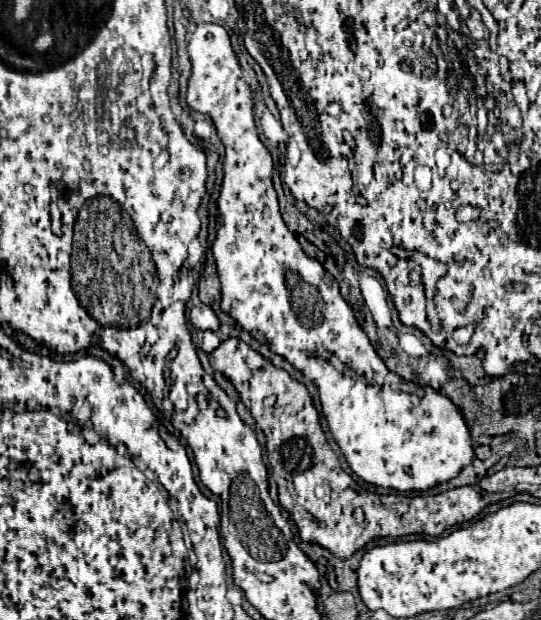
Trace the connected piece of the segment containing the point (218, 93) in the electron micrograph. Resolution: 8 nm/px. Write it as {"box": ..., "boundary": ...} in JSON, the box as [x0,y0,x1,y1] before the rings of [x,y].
{"box":[187,23,473,491],"boundary":[[[217,23],[197,25],[187,49],[193,65],[187,89],[187,105],[199,113],[207,113],[213,119],[221,141],[225,143],[225,177],[221,195],[217,199],[219,225],[217,239],[211,247],[221,279],[221,309],[257,341],[267,341],[273,353],[285,357],[295,369],[299,369],[317,385],[329,429],[355,475],[371,485],[389,487],[395,491],[423,491],[437,483],[449,481],[473,459],[471,435],[461,411],[445,395],[435,393],[431,387],[421,389],[425,399],[417,399],[421,395],[411,395],[391,387],[391,383],[401,379],[385,367],[371,347],[367,335],[355,321],[351,307],[341,297],[337,281],[333,277],[329,279],[329,273],[317,259],[311,259],[303,253],[299,241],[287,229],[279,213],[277,193],[271,181],[273,159],[257,133],[253,89],[241,79],[241,65],[233,53],[227,31]]]}

